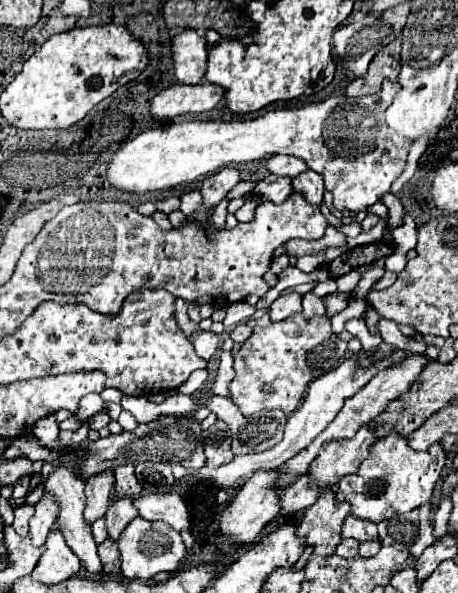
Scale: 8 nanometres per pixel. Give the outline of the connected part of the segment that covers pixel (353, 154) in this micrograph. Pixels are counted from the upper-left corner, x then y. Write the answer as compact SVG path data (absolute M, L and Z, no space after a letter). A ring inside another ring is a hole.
M385 80L383 88L369 96L331 96L301 108L273 110L253 120L173 122L151 128L123 144L109 164L105 180L125 192L157 192L191 184L195 178L231 164L253 162L271 154L289 154L301 158L325 178L325 188L333 194L337 210L361 212L389 192L407 162L409 146L395 140L385 122L385 110L397 90L397 82Z

